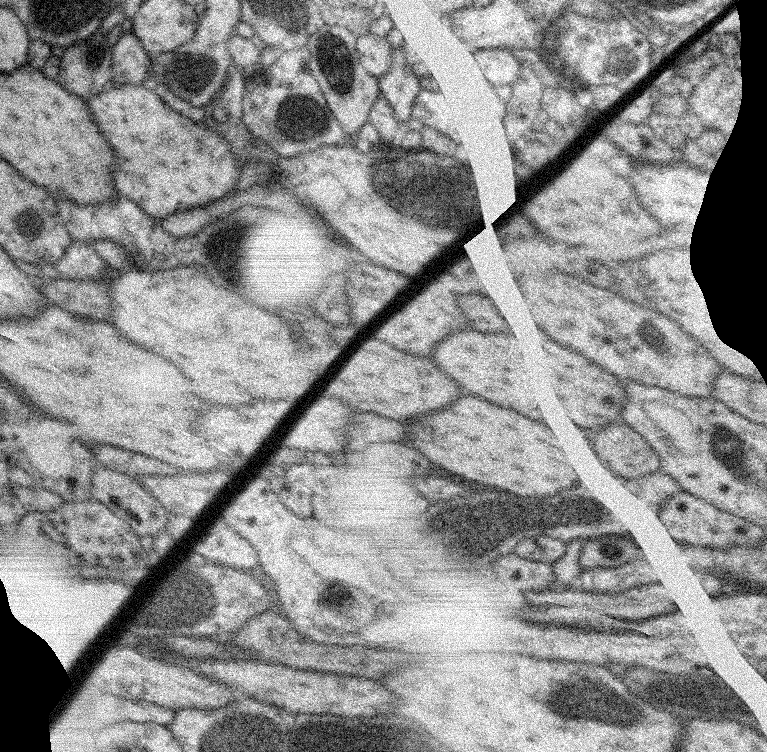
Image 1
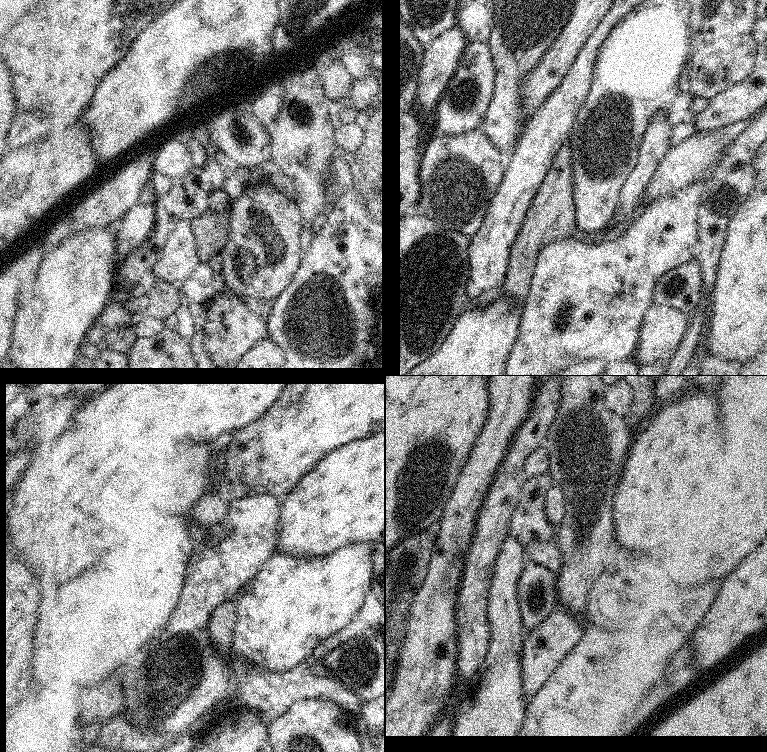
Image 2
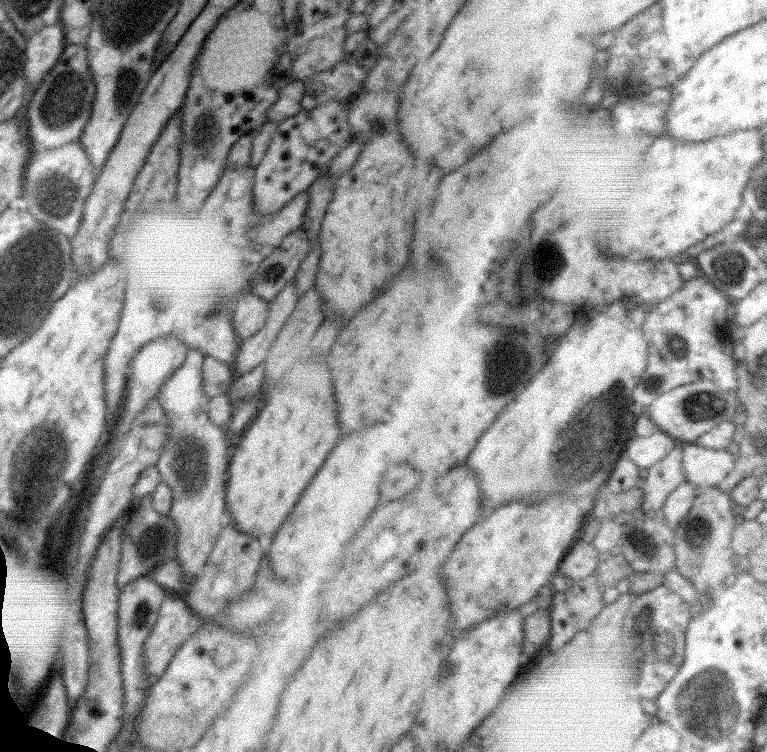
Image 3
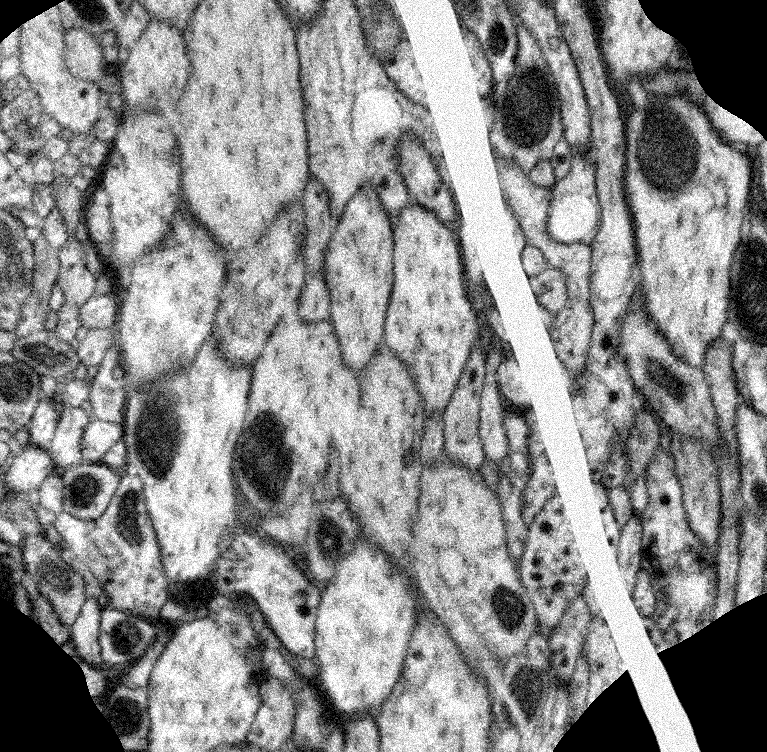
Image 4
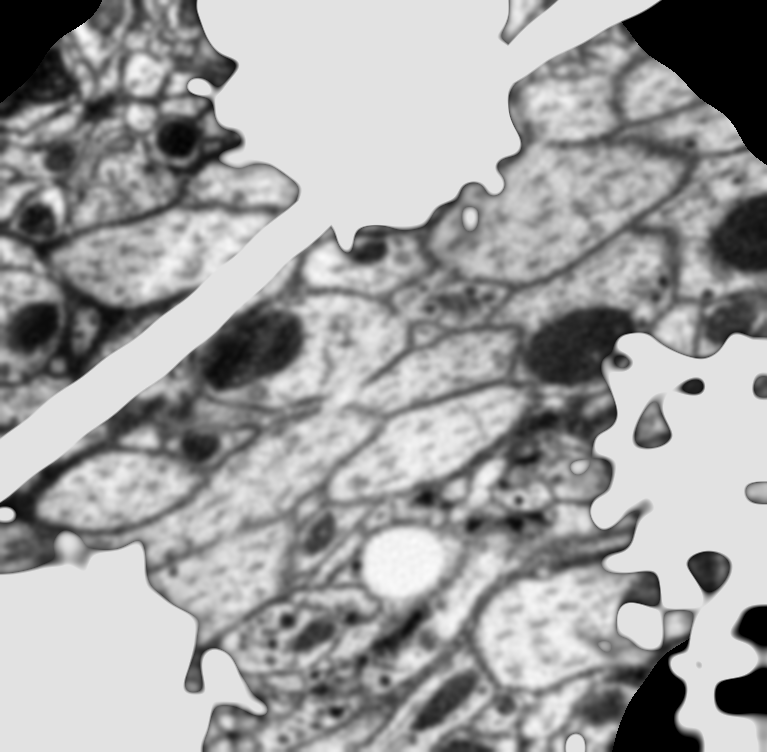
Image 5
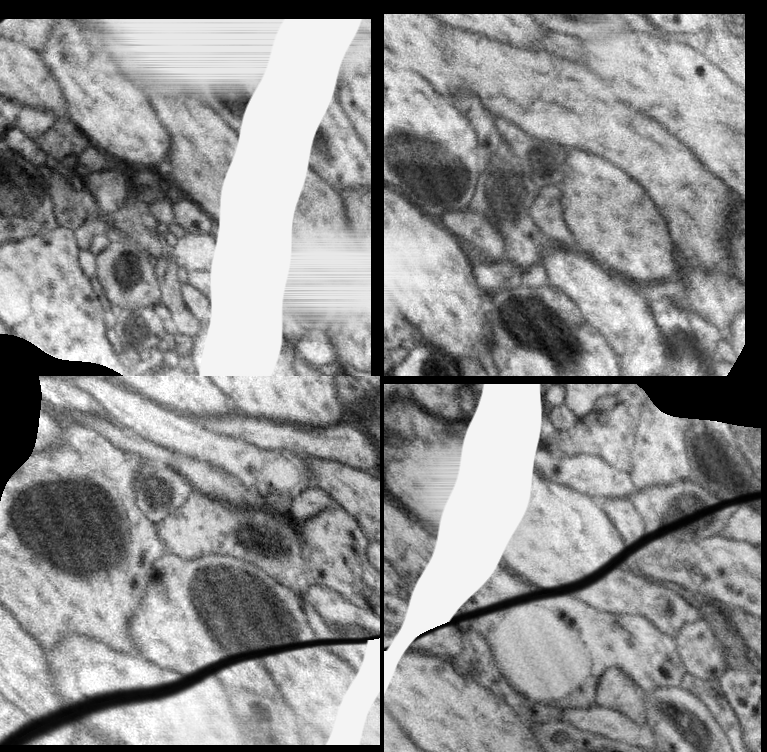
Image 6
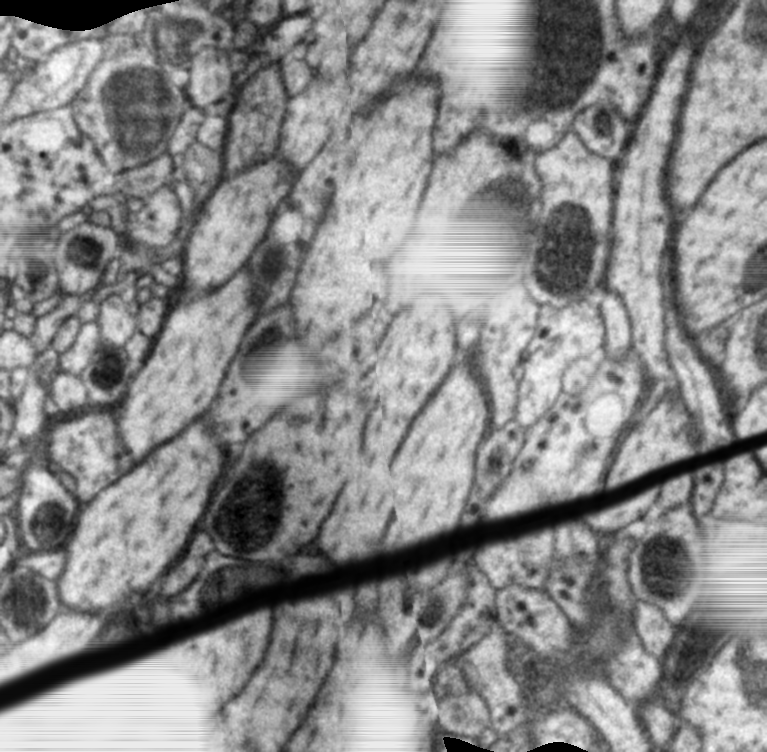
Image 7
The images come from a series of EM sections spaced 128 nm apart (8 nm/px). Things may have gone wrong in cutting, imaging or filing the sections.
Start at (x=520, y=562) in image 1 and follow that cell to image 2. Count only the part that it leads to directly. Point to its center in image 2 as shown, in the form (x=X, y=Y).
(x=529, y=524)

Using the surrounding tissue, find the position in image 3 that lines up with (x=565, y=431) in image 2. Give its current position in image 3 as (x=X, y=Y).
(x=173, y=438)

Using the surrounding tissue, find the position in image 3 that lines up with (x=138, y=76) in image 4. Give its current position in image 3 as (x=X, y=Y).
(x=440, y=748)

